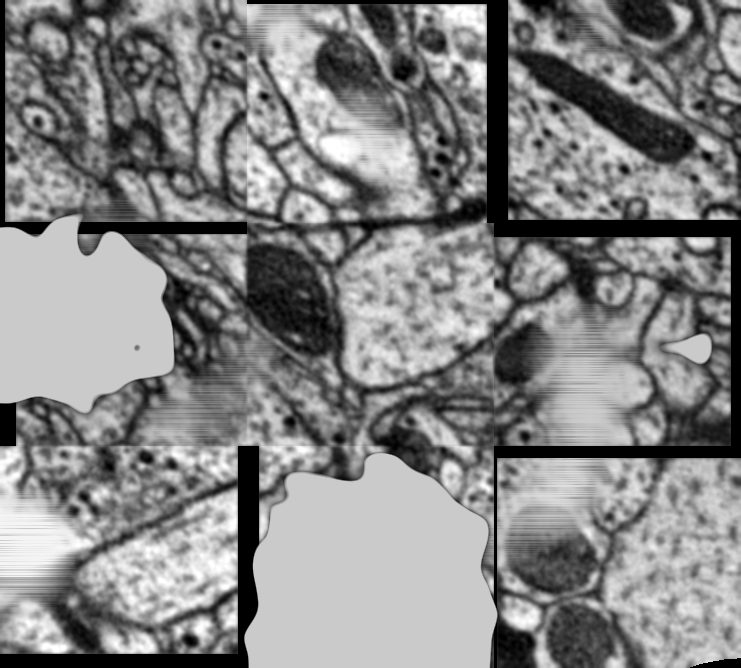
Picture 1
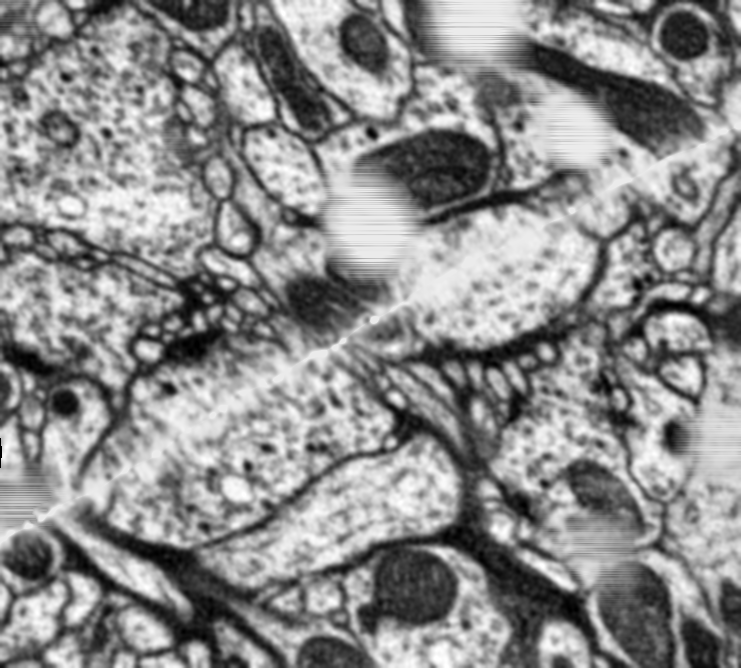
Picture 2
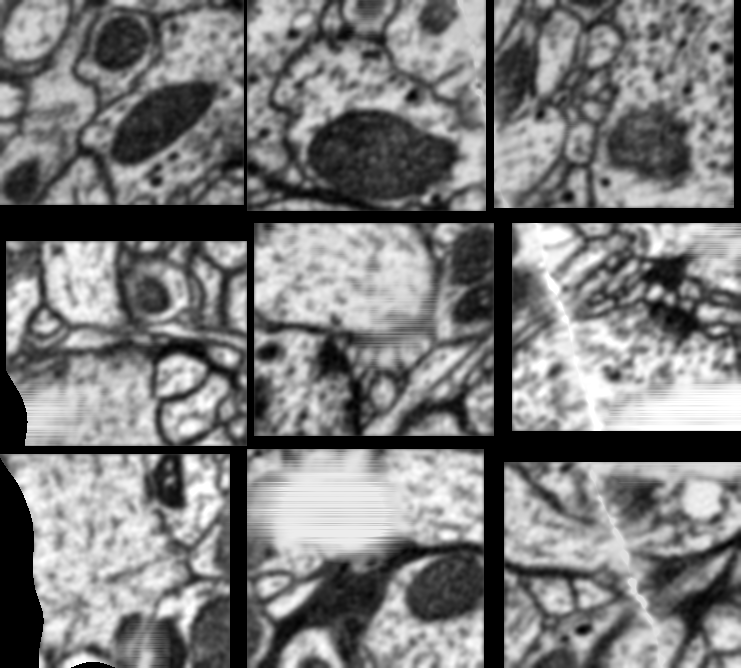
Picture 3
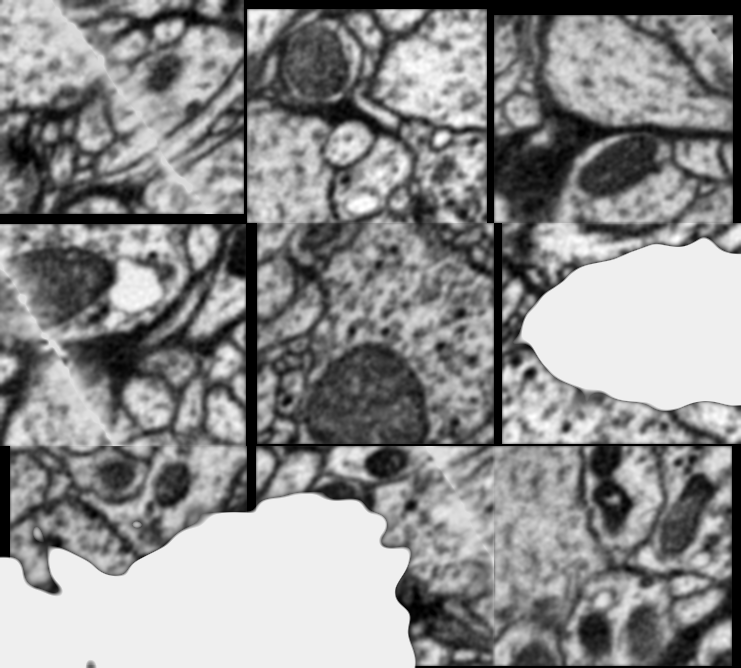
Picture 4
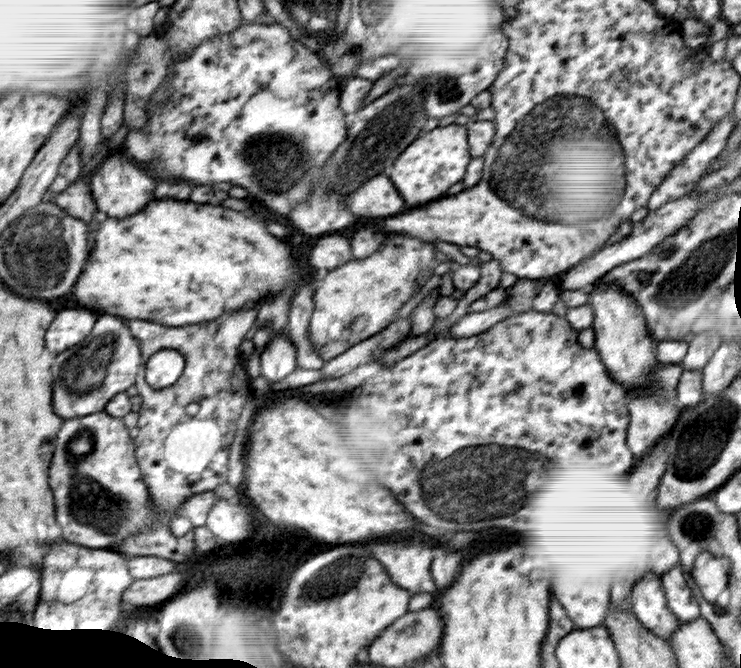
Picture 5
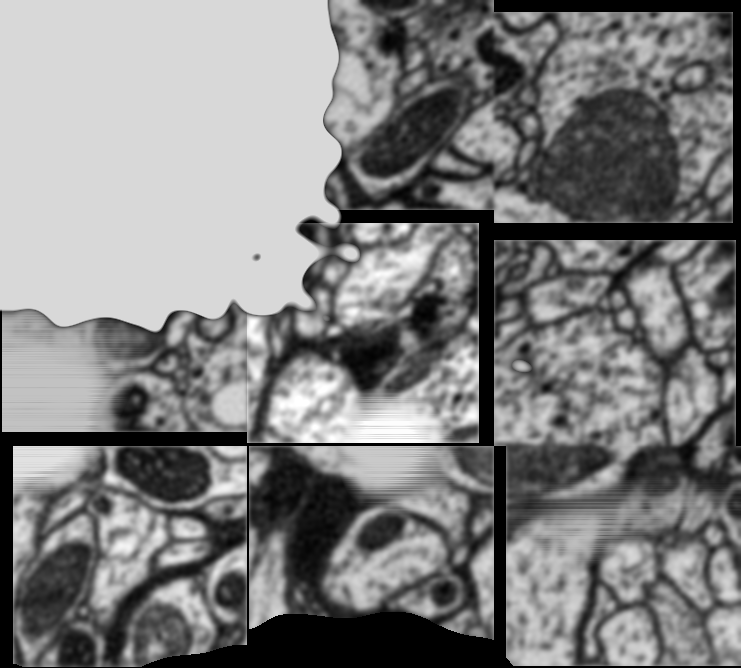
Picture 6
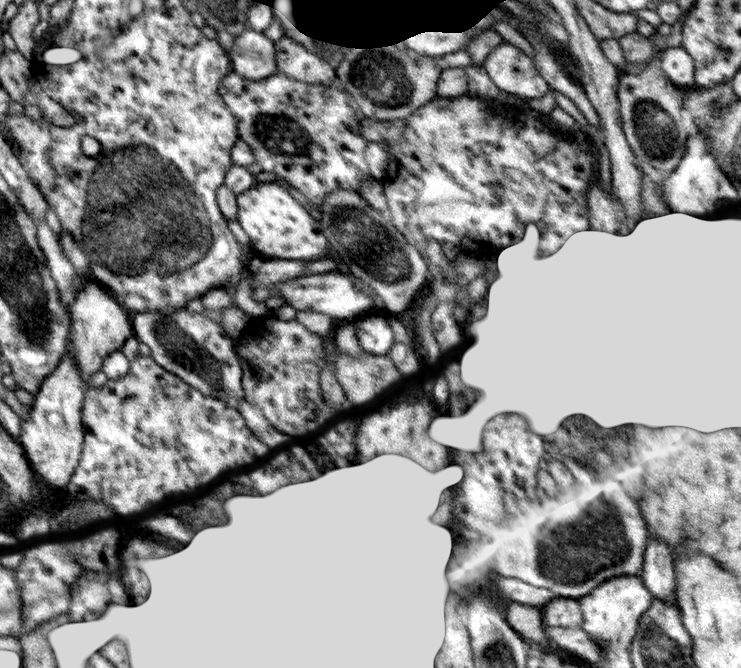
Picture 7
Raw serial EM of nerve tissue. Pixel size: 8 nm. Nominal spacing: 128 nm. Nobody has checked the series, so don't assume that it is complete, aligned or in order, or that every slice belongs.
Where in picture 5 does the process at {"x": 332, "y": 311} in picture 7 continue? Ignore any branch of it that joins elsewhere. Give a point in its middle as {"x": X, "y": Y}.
{"x": 597, "y": 98}

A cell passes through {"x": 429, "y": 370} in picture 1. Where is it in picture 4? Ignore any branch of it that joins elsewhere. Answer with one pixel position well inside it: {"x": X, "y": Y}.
{"x": 467, "y": 67}

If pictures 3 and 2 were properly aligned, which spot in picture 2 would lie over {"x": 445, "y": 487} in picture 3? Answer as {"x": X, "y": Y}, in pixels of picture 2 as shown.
{"x": 408, "y": 483}

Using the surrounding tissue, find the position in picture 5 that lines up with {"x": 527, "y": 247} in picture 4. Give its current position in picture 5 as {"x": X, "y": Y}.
{"x": 472, "y": 224}

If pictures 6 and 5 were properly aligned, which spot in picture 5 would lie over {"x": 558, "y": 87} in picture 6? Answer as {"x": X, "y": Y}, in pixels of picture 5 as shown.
{"x": 504, "y": 92}

